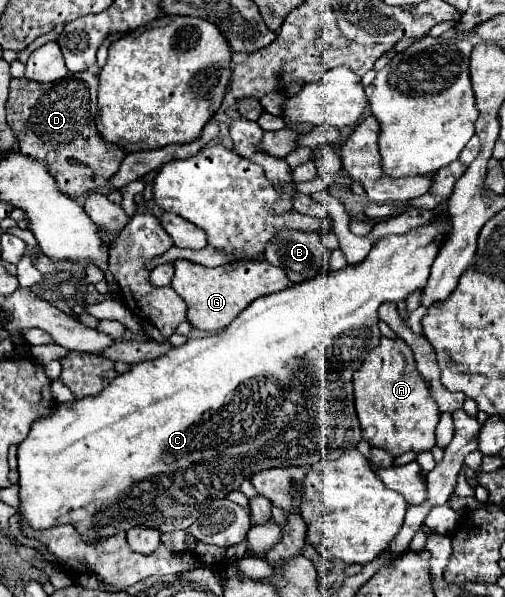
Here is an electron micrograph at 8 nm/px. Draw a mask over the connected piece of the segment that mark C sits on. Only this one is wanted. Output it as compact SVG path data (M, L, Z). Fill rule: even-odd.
M435 215L435 219L419 225L403 235L389 235L373 243L369 255L357 263L347 265L339 271L321 271L313 279L297 283L293 287L283 289L281 293L271 293L255 299L225 331L219 335L209 335L201 339L189 339L181 347L173 347L167 355L131 365L131 371L113 379L113 385L107 387L105 393L95 397L85 397L75 403L59 403L53 407L49 417L41 417L33 423L25 441L17 447L19 461L19 525L29 525L35 531L43 531L57 525L73 525L85 543L103 541L105 537L125 533L131 527L151 527L161 533L171 533L177 529L189 527L197 517L209 507L209 503L217 497L223 499L231 491L239 489L241 481L255 475L263 469L285 467L285 465L301 465L313 467L321 459L337 459L345 451L351 451L361 441L361 429L357 423L355 407L353 407L353 373L363 365L365 355L379 345L379 327L377 327L377 309L385 301L405 301L409 293L423 289L429 279L429 267L433 265L445 237L449 235L449 217Z

